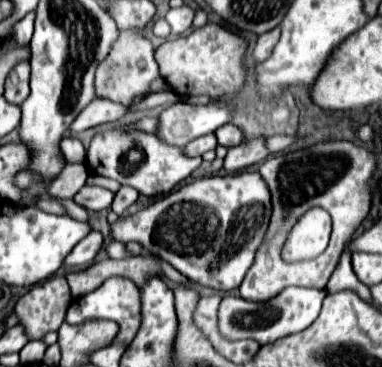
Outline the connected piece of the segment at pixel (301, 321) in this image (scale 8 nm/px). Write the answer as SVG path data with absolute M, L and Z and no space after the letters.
M286 288L286 292L280 292L276 298L262 304L242 300L240 296L224 296L218 308L218 330L226 340L254 338L260 344L276 342L276 338L308 328L318 318L324 296L326 292L316 288Z

